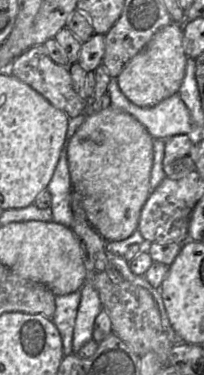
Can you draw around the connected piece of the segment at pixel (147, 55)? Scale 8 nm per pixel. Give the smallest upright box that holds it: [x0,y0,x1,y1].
[118,23,187,108]

